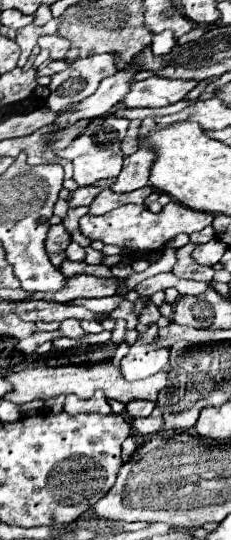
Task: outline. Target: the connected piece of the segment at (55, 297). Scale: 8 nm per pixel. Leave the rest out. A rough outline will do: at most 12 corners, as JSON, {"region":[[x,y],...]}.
{"region":[[77,275],[55,293],[31,299],[73,301],[77,297],[111,297],[121,281],[115,277]]}

